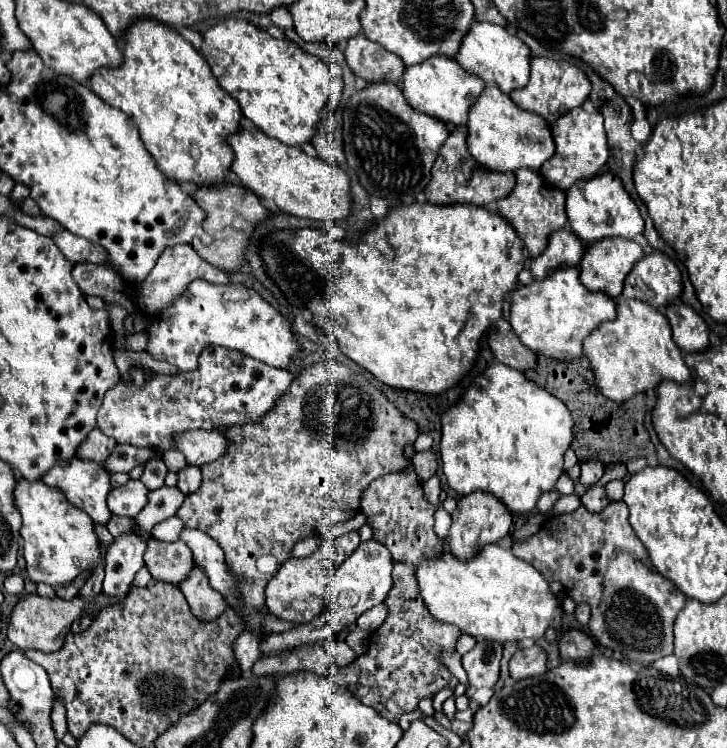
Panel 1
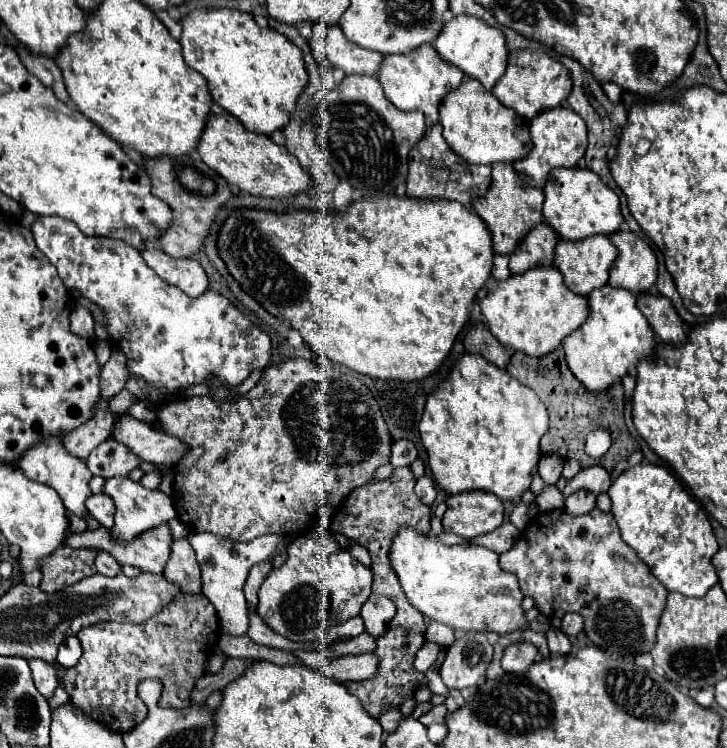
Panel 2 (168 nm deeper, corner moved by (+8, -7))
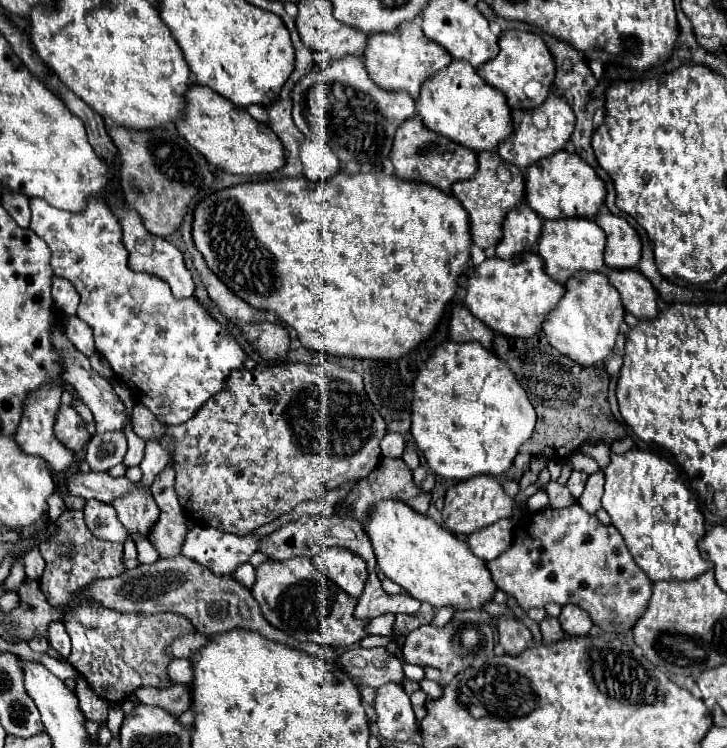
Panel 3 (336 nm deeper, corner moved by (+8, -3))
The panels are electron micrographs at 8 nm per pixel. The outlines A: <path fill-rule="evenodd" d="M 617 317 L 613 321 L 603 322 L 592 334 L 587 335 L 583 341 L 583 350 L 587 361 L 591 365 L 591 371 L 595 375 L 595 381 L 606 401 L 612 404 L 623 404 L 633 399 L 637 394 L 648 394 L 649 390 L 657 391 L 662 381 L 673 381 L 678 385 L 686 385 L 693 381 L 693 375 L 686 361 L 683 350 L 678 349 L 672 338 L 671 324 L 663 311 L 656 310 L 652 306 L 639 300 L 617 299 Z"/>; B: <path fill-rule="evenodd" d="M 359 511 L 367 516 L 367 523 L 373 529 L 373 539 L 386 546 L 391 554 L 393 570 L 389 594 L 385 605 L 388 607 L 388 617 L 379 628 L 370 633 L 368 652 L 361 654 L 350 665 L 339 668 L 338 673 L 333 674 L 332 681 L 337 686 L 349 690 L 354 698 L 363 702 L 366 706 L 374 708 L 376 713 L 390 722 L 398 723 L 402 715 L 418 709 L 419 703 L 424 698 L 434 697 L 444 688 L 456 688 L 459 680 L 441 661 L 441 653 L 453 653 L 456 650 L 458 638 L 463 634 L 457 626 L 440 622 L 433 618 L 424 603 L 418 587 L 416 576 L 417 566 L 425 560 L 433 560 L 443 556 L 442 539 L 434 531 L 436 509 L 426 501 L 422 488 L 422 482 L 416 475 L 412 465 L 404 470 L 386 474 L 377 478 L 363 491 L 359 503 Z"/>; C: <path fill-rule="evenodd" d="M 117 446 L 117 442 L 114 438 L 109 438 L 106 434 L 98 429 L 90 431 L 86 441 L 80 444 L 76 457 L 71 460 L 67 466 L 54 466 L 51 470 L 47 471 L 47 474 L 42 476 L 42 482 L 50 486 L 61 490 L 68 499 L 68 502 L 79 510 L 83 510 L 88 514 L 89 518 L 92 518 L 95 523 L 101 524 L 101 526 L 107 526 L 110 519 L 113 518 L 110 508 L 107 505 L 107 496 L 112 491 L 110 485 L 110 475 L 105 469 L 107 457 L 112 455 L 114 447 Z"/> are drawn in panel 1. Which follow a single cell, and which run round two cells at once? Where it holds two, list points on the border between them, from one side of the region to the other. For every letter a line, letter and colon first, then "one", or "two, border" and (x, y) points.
A: one
B: one
C: two, border (76, 457), (93, 461), (104, 467)

